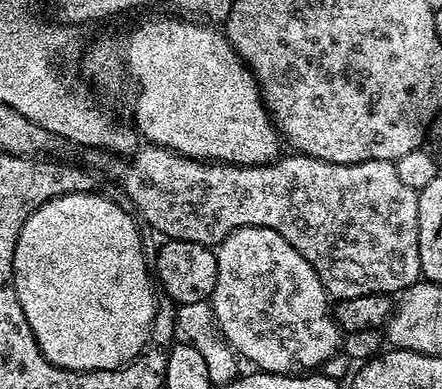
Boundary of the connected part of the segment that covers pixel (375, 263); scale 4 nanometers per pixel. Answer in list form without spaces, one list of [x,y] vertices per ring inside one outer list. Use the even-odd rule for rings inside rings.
[[[141,146],[138,147],[137,151],[128,157],[127,162],[129,165],[121,172],[121,188],[125,191],[125,196],[127,199],[133,203],[132,211],[136,213],[142,221],[146,220],[151,227],[157,232],[162,232],[162,237],[168,238],[170,240],[186,240],[187,242],[195,242],[196,244],[203,244],[206,246],[217,246],[221,243],[221,240],[227,238],[229,234],[235,231],[236,228],[241,227],[266,227],[268,230],[275,230],[283,236],[294,247],[295,250],[299,252],[307,260],[307,262],[314,268],[315,274],[321,279],[322,285],[328,295],[332,297],[334,301],[338,300],[350,300],[351,298],[359,298],[360,296],[366,296],[367,294],[400,294],[405,291],[405,289],[411,287],[413,284],[418,283],[422,279],[421,267],[419,266],[419,222],[417,221],[417,197],[411,190],[407,190],[403,186],[403,182],[399,182],[399,174],[395,174],[393,169],[393,164],[387,160],[372,160],[371,162],[365,162],[363,164],[327,164],[322,162],[322,160],[311,159],[310,156],[302,156],[300,154],[289,154],[289,157],[284,160],[284,158],[278,159],[272,164],[256,164],[255,166],[247,166],[244,168],[241,164],[219,164],[216,162],[210,162],[208,160],[192,160],[186,156],[180,156],[177,152],[172,152],[170,148],[159,148],[156,146]]]

